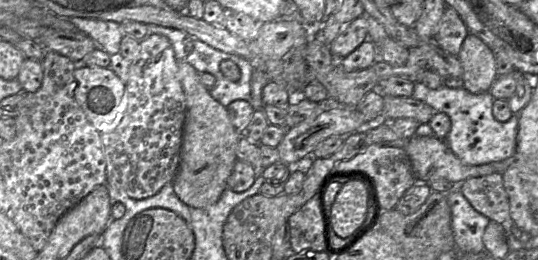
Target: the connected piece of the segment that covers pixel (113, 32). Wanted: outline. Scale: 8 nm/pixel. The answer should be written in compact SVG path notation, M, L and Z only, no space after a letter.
M71 17L67 18L80 32L84 33L108 54L121 54L121 41L126 36L122 25L112 21Z

